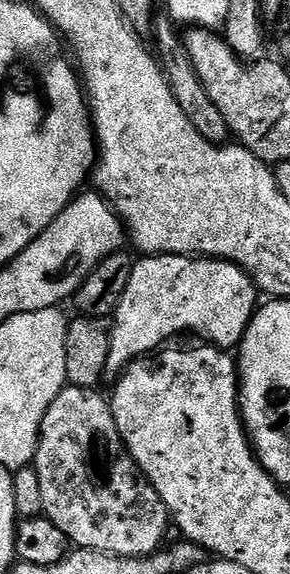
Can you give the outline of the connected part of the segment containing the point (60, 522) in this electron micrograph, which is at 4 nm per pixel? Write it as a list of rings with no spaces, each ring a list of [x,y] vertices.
[[[68,384],[63,387],[62,392],[57,396],[57,400],[53,400],[53,404],[49,404],[49,412],[39,429],[39,447],[35,453],[33,463],[37,476],[41,479],[43,514],[54,526],[61,528],[61,532],[65,532],[68,543],[72,547],[81,550],[100,550],[101,552],[120,554],[121,556],[129,556],[130,558],[142,558],[145,554],[155,553],[156,550],[164,545],[165,539],[163,537],[167,534],[167,522],[169,526],[167,505],[161,500],[161,496],[157,496],[157,488],[153,488],[151,481],[143,475],[143,470],[133,460],[131,453],[127,451],[127,446],[124,444],[123,438],[119,435],[119,429],[111,411],[111,403],[106,397],[102,398],[98,394],[99,392],[95,388]]]

